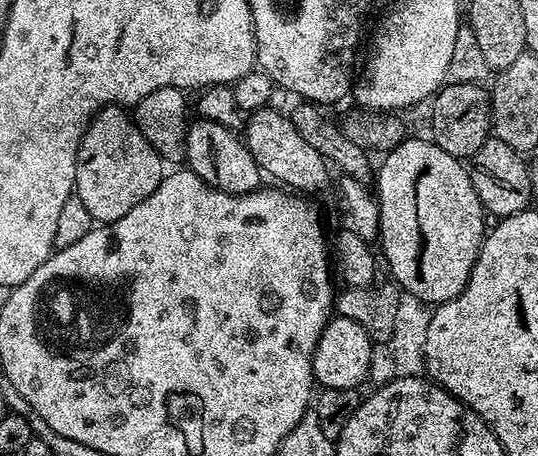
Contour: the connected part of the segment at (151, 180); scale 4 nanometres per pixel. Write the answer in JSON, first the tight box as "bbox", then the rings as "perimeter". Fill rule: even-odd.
{"bbox":[74,106,163,224],"perimeter":[[[107,106],[94,115],[78,147],[74,192],[95,222],[111,224],[116,218],[124,218],[132,206],[140,206],[160,186],[163,175],[162,157],[140,134],[133,115],[125,107]]]}

